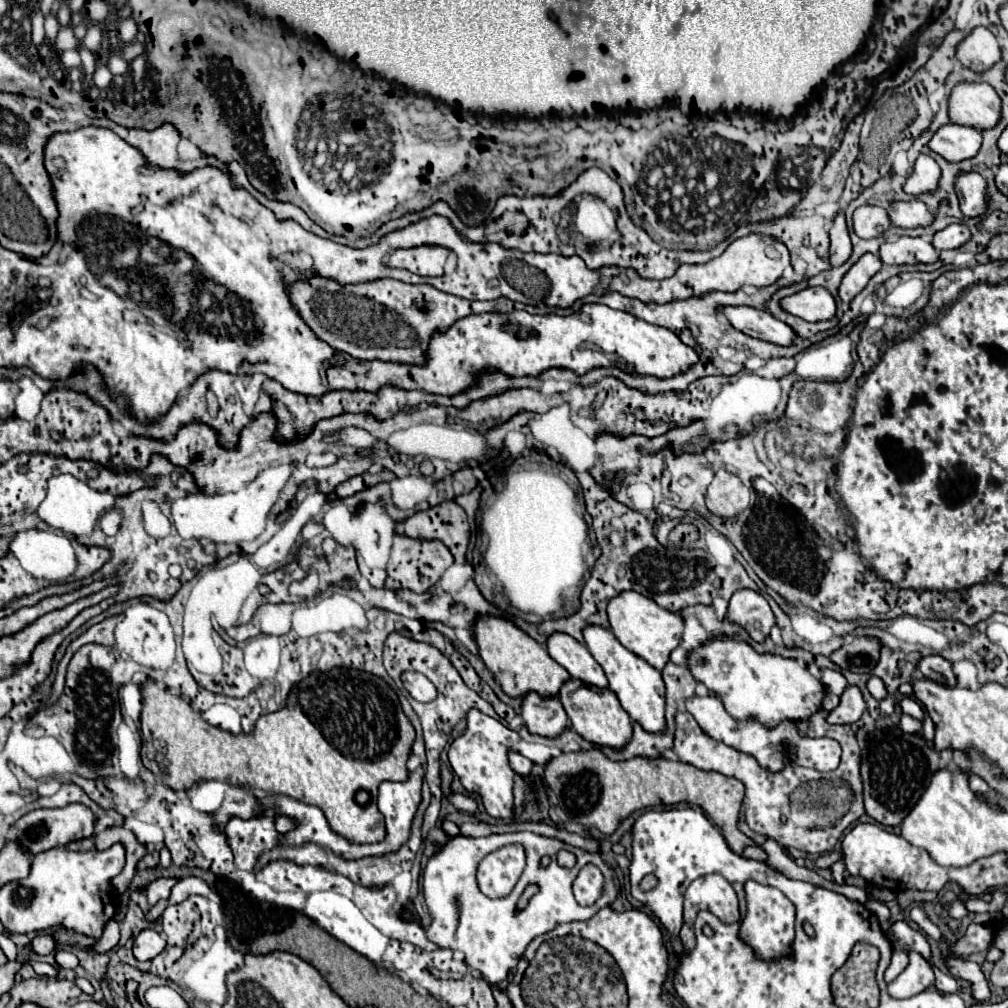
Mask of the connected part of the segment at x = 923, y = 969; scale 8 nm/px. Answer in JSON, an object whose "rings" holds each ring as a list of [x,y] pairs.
{"rings":[[[910,950],[908,957],[909,964],[906,970],[894,982],[888,984],[888,994],[892,998],[910,998],[926,988],[934,988],[936,976],[932,964],[916,950]]]}

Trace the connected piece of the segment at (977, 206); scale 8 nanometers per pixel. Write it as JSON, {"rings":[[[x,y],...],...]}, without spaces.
{"rings":[[[958,172],[954,182],[960,210],[966,218],[978,216],[986,210],[986,180],[978,172]]]}

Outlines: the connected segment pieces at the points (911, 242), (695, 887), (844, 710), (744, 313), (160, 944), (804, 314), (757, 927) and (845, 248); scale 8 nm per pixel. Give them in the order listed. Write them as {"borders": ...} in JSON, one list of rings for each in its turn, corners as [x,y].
{"borders":[[[[900,236],[880,246],[880,260],[884,264],[916,264],[916,262],[930,264],[938,260],[938,254],[934,246],[922,238]]],[[[708,874],[696,878],[684,894],[684,928],[680,936],[685,952],[690,952],[695,946],[693,923],[698,910],[710,910],[726,924],[740,920],[736,892],[728,880],[724,880],[724,876]]],[[[846,686],[846,690],[840,696],[840,704],[828,712],[826,720],[830,724],[852,724],[862,716],[864,710],[866,710],[866,702],[858,686]]],[[[724,306],[720,308],[720,312],[736,330],[752,338],[774,342],[780,346],[788,346],[796,338],[794,330],[788,324],[774,318],[768,310],[758,310],[752,306]]],[[[146,928],[134,938],[134,956],[138,960],[152,960],[164,950],[164,946],[164,938],[154,928]]],[[[814,286],[814,288],[804,288],[792,296],[786,296],[780,300],[780,306],[808,322],[820,322],[820,320],[830,320],[836,314],[836,304],[832,294],[826,288]]],[[[748,880],[744,884],[744,890],[746,890],[746,900],[748,900],[748,912],[740,926],[740,938],[744,942],[748,942],[754,948],[754,952],[764,960],[770,960],[772,956],[776,956],[780,952],[788,952],[792,938],[794,938],[794,906],[792,906],[792,902],[780,890],[758,884],[754,880]]],[[[842,212],[836,214],[828,236],[830,236],[830,266],[840,266],[850,258],[850,252],[852,252],[852,242],[850,242]]]]}

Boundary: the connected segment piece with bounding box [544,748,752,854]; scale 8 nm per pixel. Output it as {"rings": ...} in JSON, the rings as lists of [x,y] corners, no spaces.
{"rings":[[[592,748],[562,752],[546,764],[544,776],[550,788],[558,794],[560,806],[568,812],[568,816],[582,826],[598,828],[602,834],[612,834],[634,810],[660,804],[670,806],[686,800],[690,804],[698,804],[712,818],[712,822],[722,828],[728,846],[736,854],[742,854],[742,850],[752,844],[752,840],[748,840],[738,828],[744,784],[720,772],[704,772],[690,764],[670,762],[666,758],[634,758],[614,762],[606,758],[600,748]]]}

